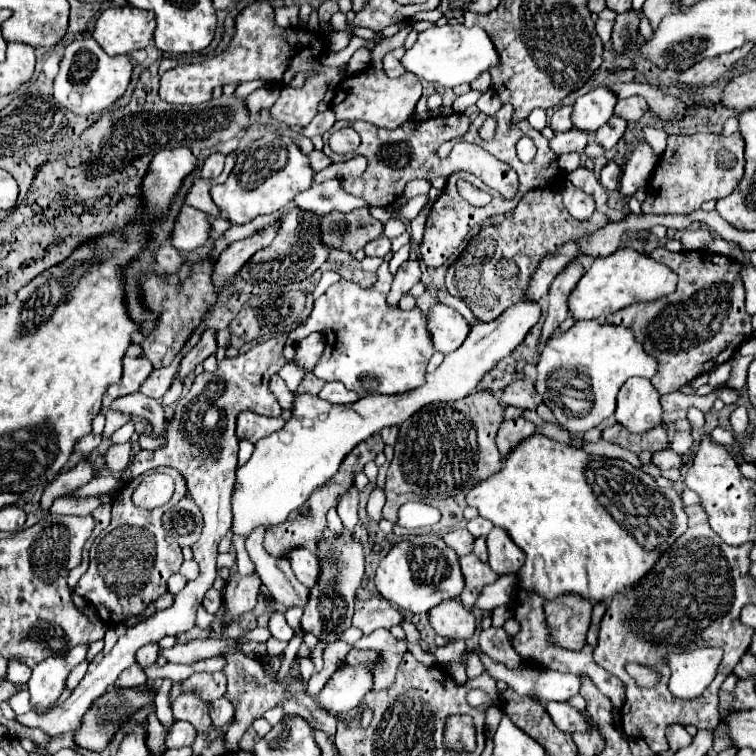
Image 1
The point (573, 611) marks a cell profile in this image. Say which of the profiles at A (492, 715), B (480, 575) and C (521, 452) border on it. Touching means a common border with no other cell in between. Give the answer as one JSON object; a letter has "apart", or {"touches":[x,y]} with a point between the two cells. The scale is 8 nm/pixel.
{"A":"apart","B":"apart","C":{"touches":[574,594]}}

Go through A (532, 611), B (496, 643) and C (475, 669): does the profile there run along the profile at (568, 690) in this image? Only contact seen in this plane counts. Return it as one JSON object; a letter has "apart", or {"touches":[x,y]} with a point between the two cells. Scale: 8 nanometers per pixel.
{"A":{"touches":[552,669]},"B":{"touches":[498,661]},"C":{"touches":[480,659]}}

